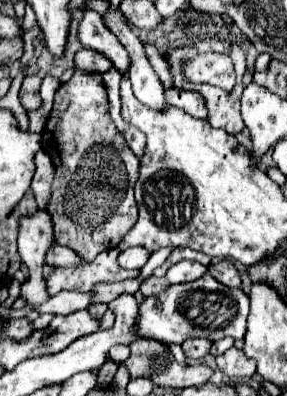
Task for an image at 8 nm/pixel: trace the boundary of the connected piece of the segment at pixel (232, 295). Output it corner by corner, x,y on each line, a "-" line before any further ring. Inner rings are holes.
206,272
202,278
188,282
188,284
176,284
170,286
166,292
146,298
140,304
138,314
138,332
148,334
154,340
160,342
174,342
182,344
188,338
208,338
212,342
232,336
234,340
244,338
246,332
246,318
248,318
248,306
250,300
242,290
228,288
224,284
218,284
210,272

